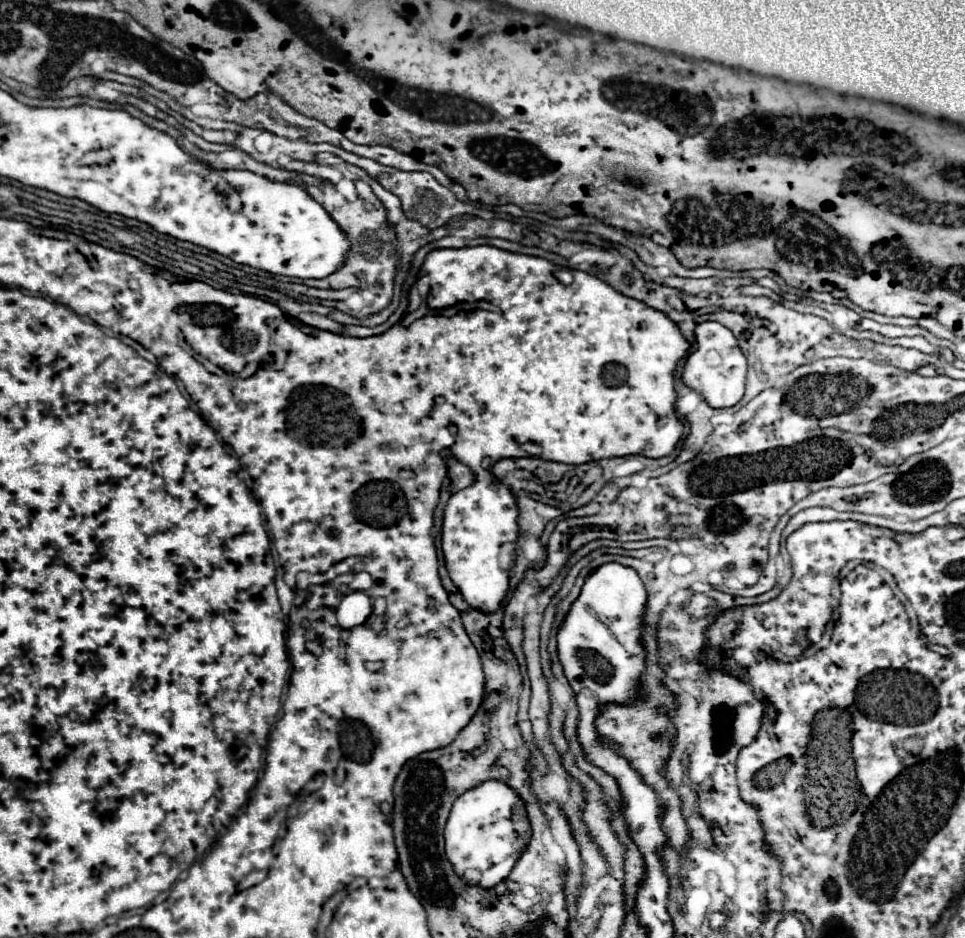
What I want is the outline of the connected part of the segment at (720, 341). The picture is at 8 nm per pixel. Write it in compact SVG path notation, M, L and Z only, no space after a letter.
M706 321L698 325L696 351L686 357L682 381L692 391L700 393L710 407L734 407L744 397L744 379L746 379L746 357L742 355L736 337L730 329L716 321Z

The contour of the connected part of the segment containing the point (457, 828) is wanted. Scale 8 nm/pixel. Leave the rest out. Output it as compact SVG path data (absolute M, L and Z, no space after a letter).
M486 781L456 799L446 821L444 840L446 856L460 879L490 889L510 875L516 859L526 847L524 835L520 839L512 825L514 805L522 805L522 799L502 781Z

